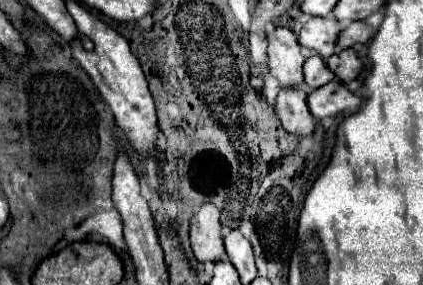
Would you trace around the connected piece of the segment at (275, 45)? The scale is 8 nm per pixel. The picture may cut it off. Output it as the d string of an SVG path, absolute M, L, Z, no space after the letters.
M275 27L267 33L269 41L269 67L271 75L281 83L281 87L293 87L303 83L303 55L297 35L287 27Z

